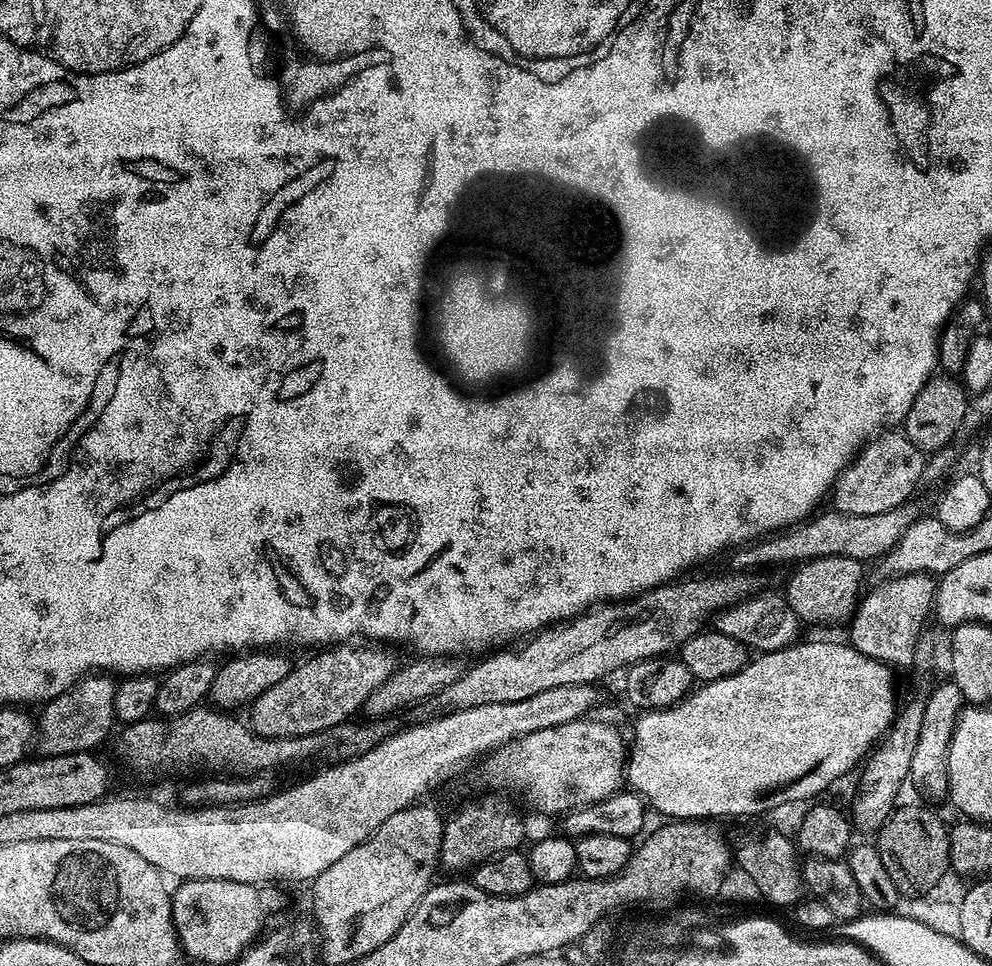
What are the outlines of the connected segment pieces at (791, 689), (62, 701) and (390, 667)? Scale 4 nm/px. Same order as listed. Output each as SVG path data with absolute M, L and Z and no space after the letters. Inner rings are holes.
M808 640L805 644L797 642L777 652L757 655L749 659L748 665L738 670L738 674L701 683L672 708L641 711L637 715L640 717L636 720L632 740L630 736L630 755L626 760L627 783L631 791L640 793L653 809L656 807L655 811L661 817L664 815L664 818L671 818L676 822L700 822L708 818L704 816L756 816L759 812L768 812L771 808L780 808L783 804L794 803L795 800L811 801L816 798L811 796L826 791L835 780L842 779L856 763L859 765L873 751L877 741L891 728L898 711L896 684L892 681L892 675L894 672L889 665L871 660L848 642L835 644L832 640Z
M89 674L74 686L43 705L38 727L34 732L34 748L41 757L61 756L71 752L91 752L112 732L116 720L114 696L117 681L108 674Z
M341 642L327 650L320 650L317 656L309 660L297 663L278 686L270 686L266 694L262 694L250 705L252 720L250 727L259 736L266 739L290 739L314 734L315 732L326 731L330 727L338 726L344 721L351 721L363 709L364 703L378 690L387 680L391 679L398 668L395 651L381 646L376 642Z

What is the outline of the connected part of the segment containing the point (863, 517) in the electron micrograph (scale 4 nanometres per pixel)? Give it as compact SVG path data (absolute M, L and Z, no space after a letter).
M916 502L899 504L894 510L886 510L882 514L850 514L835 510L821 511L811 518L792 525L791 528L781 528L759 540L753 540L747 546L740 546L731 553L731 567L736 570L756 570L767 564L792 564L820 559L823 556L845 556L861 562L879 561L893 548L914 526L916 520L921 519L922 511Z

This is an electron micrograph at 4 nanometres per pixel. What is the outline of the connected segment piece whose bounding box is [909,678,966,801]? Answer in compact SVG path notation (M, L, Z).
M950 678L945 679L945 684L937 683L927 698L922 730L919 731L918 742L910 761L909 770L910 784L913 784L925 796L925 798L923 797L925 801L945 799L948 796L950 742L958 718L966 707L962 690L958 690L958 686Z

